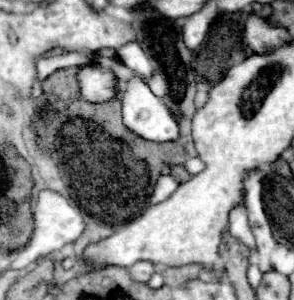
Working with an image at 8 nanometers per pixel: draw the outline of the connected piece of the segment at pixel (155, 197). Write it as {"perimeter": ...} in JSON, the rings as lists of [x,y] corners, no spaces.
{"perimeter":[[[161,174],[155,184],[155,190],[151,194],[151,204],[163,202],[165,198],[169,198],[177,190],[177,186],[179,186],[179,182],[171,174]]]}

